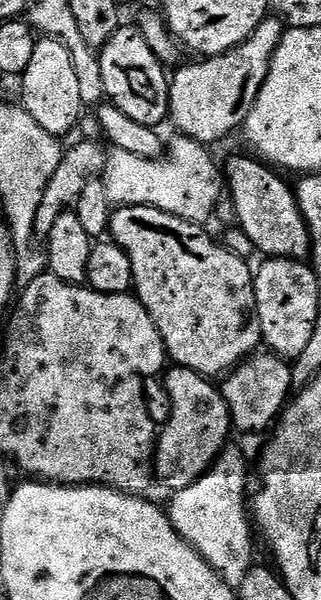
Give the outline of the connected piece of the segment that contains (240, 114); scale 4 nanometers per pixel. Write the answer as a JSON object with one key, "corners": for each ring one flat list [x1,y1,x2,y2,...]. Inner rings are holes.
{"corners":[[266,17,247,41,232,51,196,61,200,63,177,66,176,75,174,71,168,84,168,113,170,123,180,130,177,132,185,139,205,145,213,145,231,131,239,132,270,73,272,58,285,30,279,18]]}

